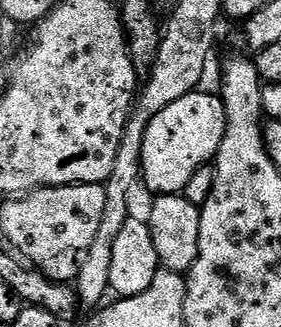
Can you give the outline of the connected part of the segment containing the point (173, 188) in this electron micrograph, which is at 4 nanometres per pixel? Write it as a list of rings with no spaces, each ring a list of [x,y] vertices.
[[[203,90],[189,92],[184,98],[172,102],[148,126],[144,134],[144,146],[142,147],[142,178],[141,183],[146,184],[150,194],[159,196],[172,196],[181,193],[188,186],[188,178],[196,174],[196,170],[207,167],[217,156],[220,150],[220,142],[224,138],[226,129],[226,107],[222,105],[221,99],[217,95],[209,96]]]

